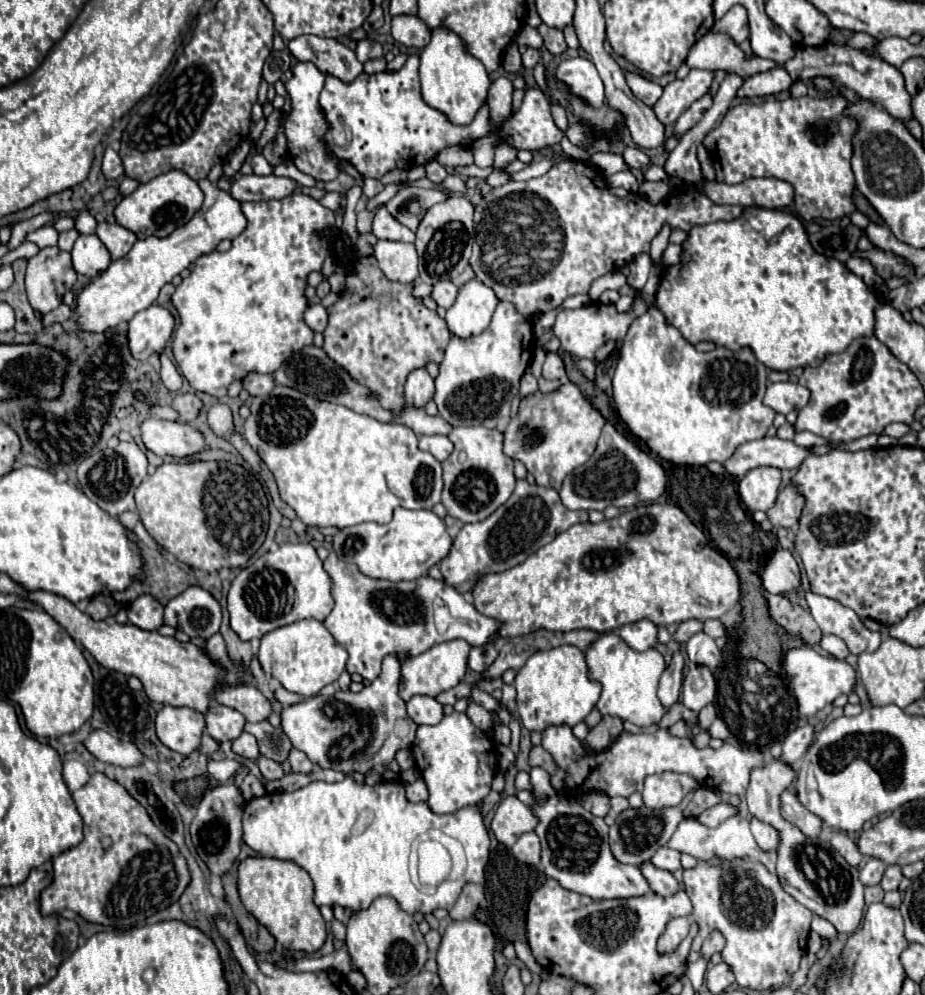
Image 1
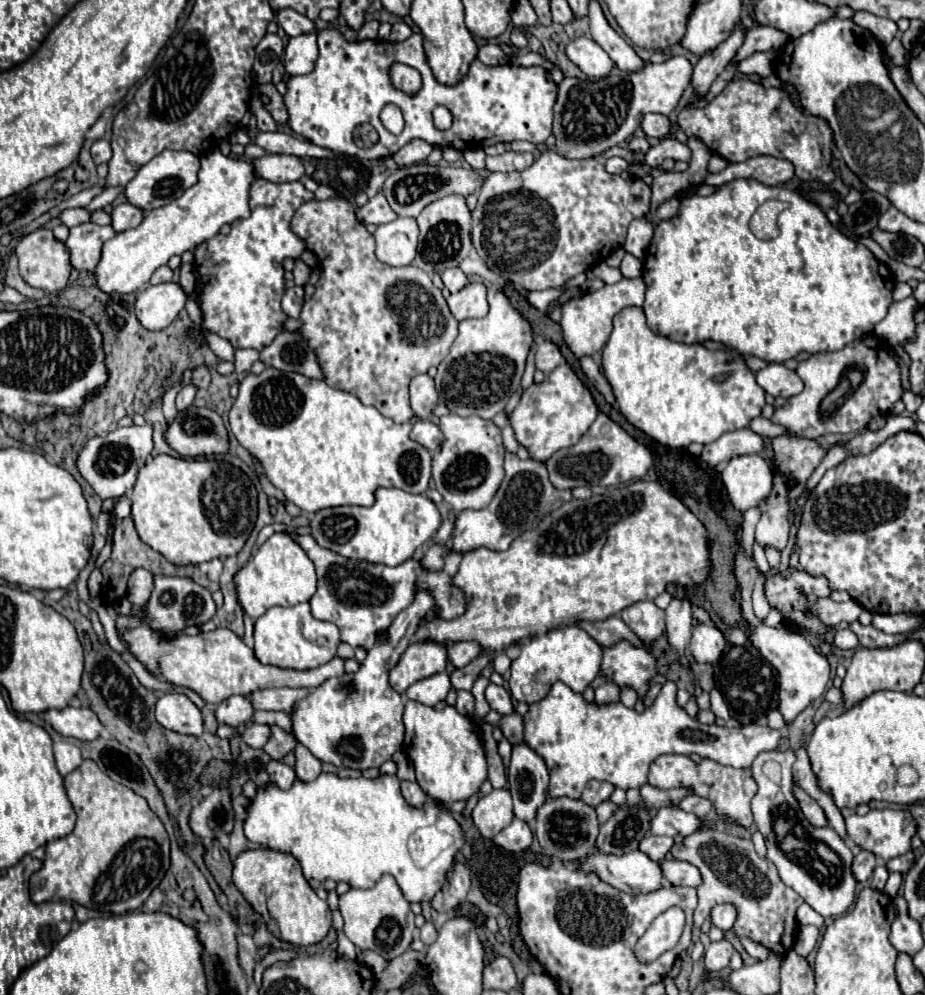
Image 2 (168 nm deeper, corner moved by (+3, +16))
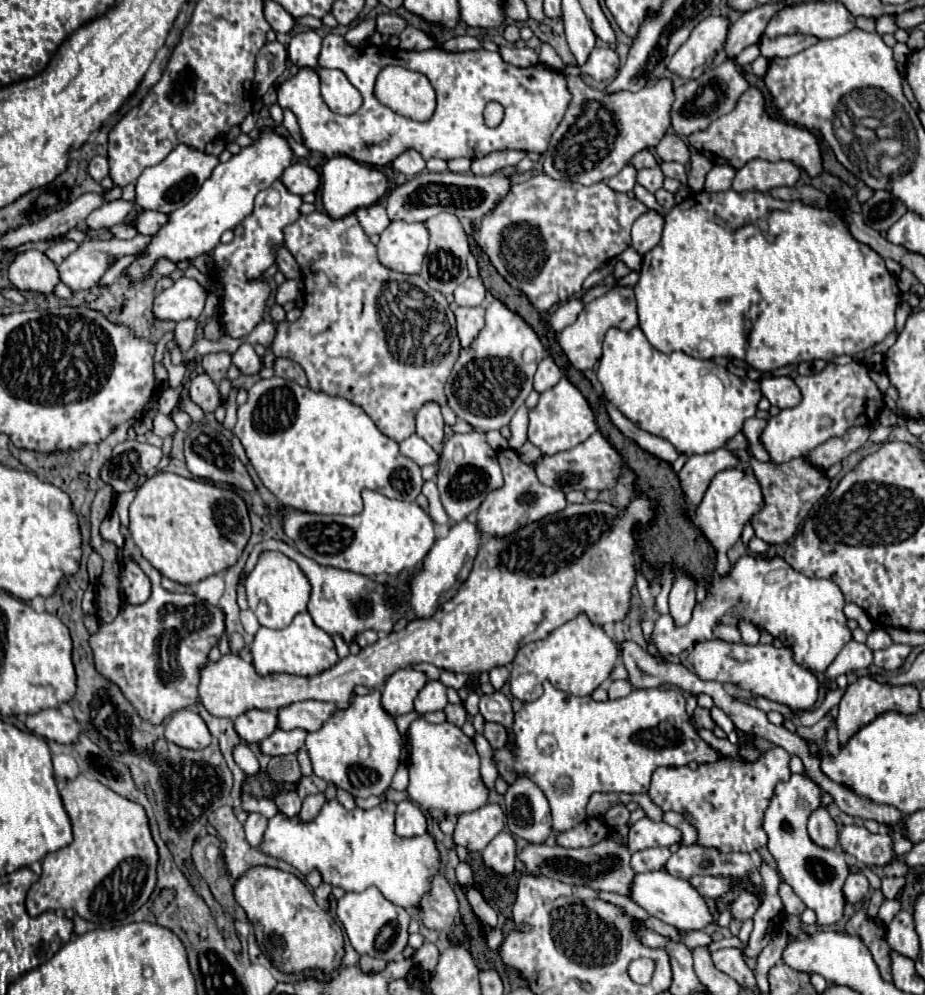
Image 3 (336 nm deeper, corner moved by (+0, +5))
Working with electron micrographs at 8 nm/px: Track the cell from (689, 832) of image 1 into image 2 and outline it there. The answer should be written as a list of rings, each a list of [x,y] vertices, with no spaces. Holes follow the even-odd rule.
[[[675,806],[661,808],[657,816],[651,820],[651,834],[661,836],[689,836],[703,828],[703,820],[699,816],[693,816],[691,812],[685,812]]]

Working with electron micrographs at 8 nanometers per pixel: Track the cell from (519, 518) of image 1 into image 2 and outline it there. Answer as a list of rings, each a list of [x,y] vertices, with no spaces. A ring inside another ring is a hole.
[[[517,454],[505,456],[505,480],[497,490],[491,504],[483,510],[463,510],[455,520],[451,550],[453,552],[471,552],[475,548],[489,548],[489,550],[505,550],[509,544],[525,532],[525,512],[527,510],[527,530],[537,526],[537,520],[543,520],[553,508],[559,508],[563,502],[569,502],[573,496],[569,490],[557,490],[549,482],[549,474],[545,472],[545,464],[537,460],[519,460]]]

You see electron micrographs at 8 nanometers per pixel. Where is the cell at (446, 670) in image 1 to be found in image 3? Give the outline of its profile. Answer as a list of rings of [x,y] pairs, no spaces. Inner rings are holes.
[[[412,667],[396,671],[382,687],[380,703],[384,711],[388,711],[388,715],[392,717],[410,713],[414,707],[414,697],[418,695],[418,691],[424,687],[426,681],[428,681],[426,675]]]

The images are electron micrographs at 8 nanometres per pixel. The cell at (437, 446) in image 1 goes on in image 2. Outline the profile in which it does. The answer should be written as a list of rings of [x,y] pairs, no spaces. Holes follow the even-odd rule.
[[[417,420],[413,424],[413,430],[411,430],[411,438],[419,444],[423,444],[427,450],[437,450],[441,444],[443,444],[443,436],[441,436],[441,430],[435,422],[431,420]]]

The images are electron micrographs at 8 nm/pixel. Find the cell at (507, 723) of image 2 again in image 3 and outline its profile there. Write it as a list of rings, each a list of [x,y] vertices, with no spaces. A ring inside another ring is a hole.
[[[484,723],[484,737],[488,739],[488,743],[494,747],[494,749],[500,749],[506,745],[508,741],[508,733],[506,729],[500,725],[500,723]]]

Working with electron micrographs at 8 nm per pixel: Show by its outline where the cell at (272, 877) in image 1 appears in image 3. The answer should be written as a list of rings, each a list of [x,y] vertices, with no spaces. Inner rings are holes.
[[[252,867],[248,869],[234,885],[234,895],[238,905],[246,911],[246,917],[254,929],[258,947],[266,959],[282,973],[304,973],[304,971],[322,971],[324,975],[334,973],[344,957],[344,937],[338,923],[330,917],[328,911],[318,907],[312,891],[292,873],[284,873],[272,867]]]

